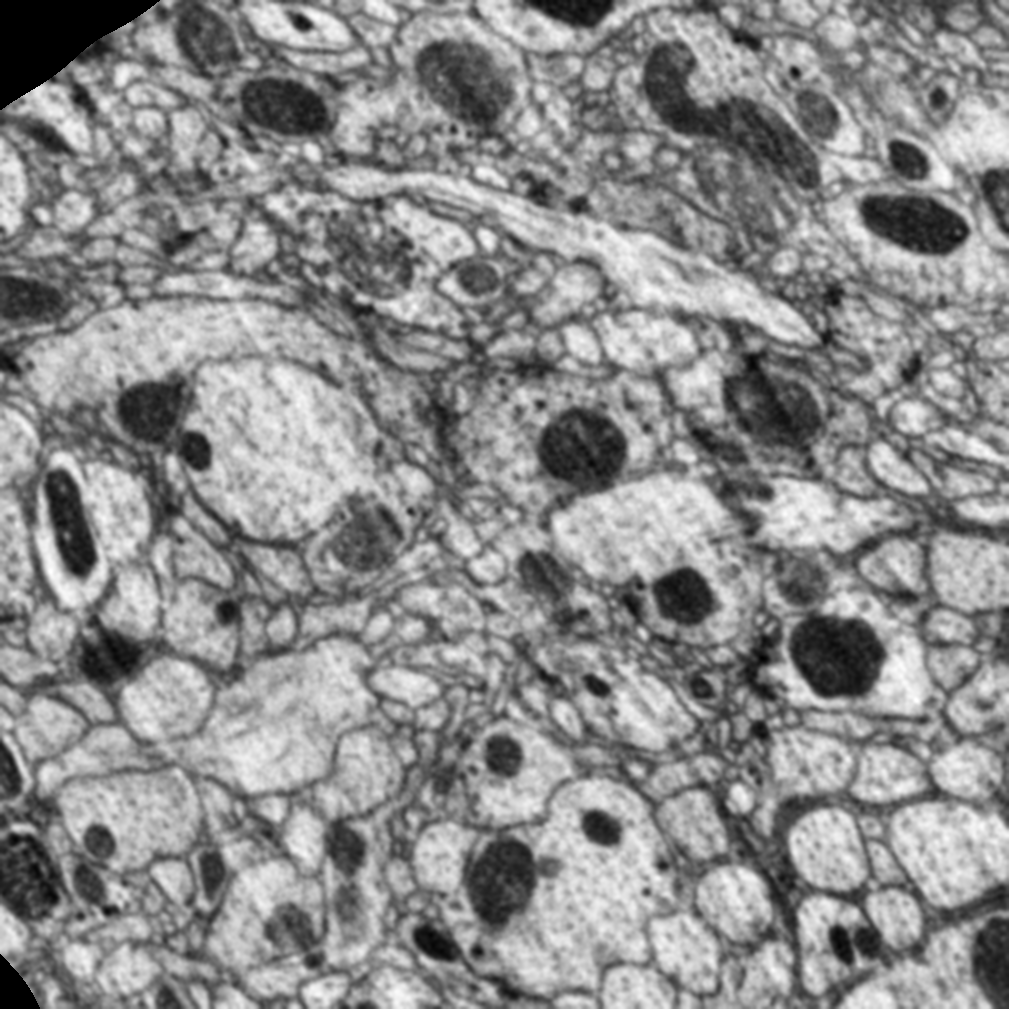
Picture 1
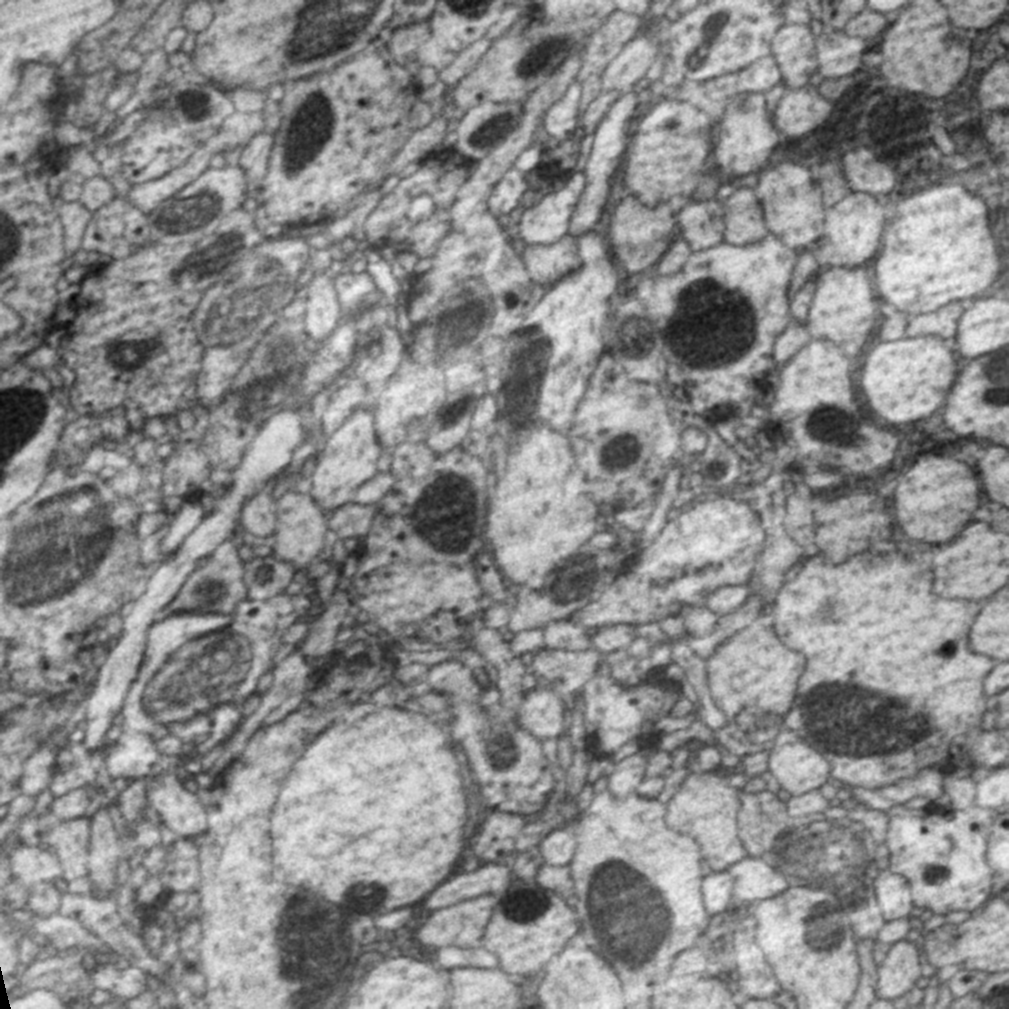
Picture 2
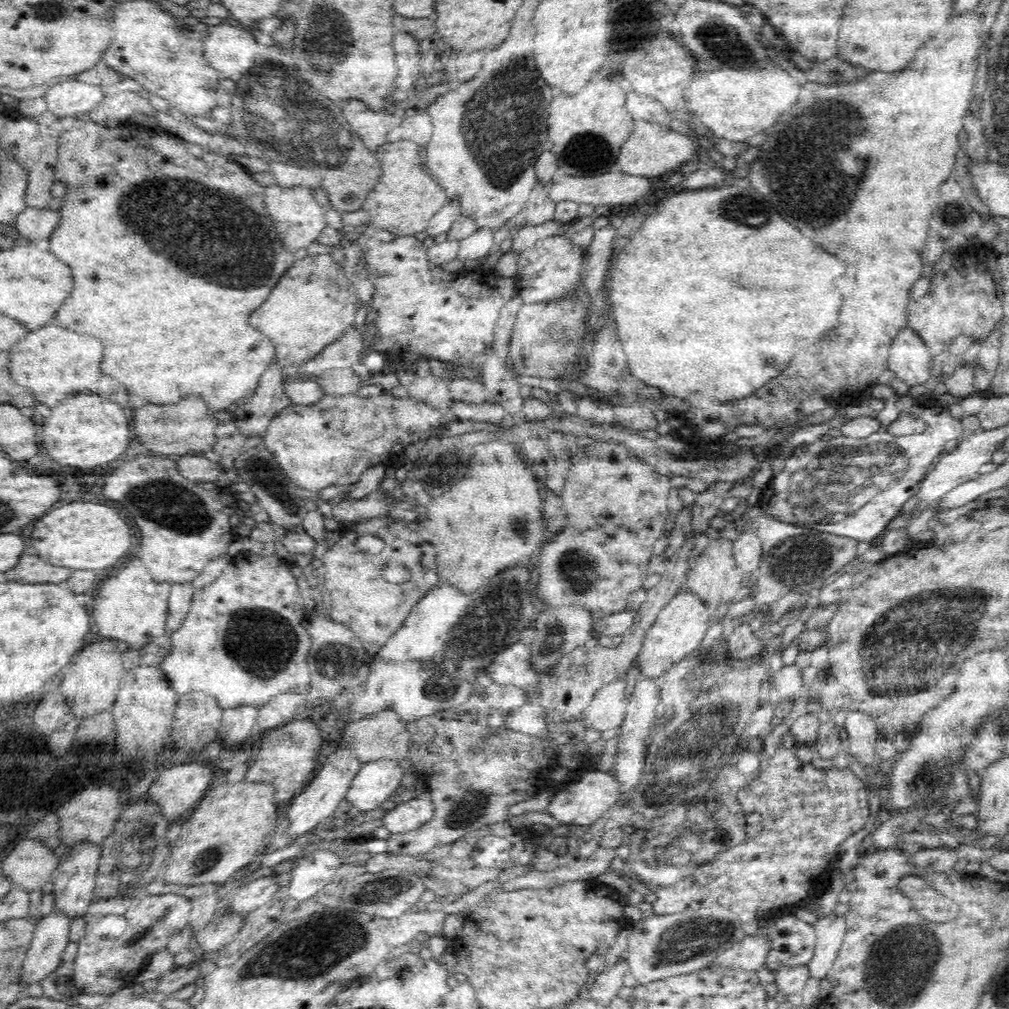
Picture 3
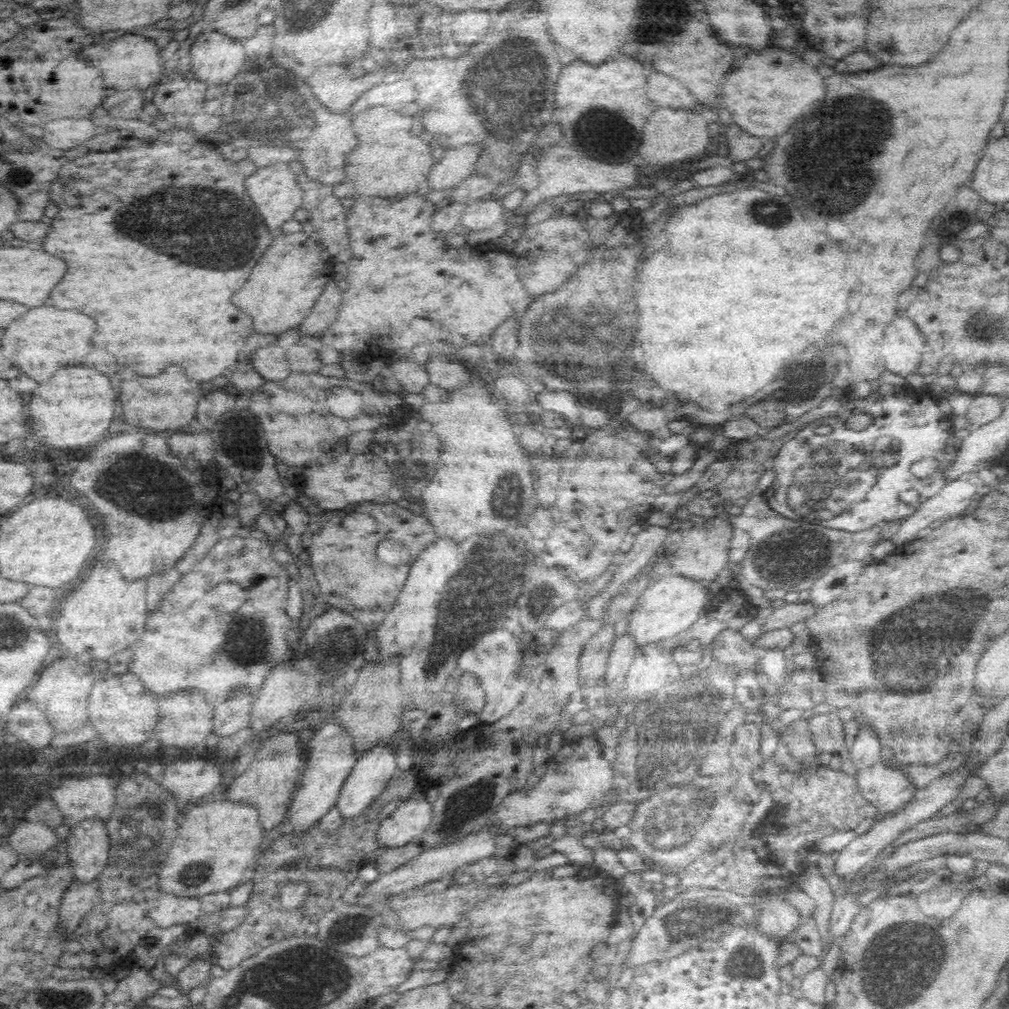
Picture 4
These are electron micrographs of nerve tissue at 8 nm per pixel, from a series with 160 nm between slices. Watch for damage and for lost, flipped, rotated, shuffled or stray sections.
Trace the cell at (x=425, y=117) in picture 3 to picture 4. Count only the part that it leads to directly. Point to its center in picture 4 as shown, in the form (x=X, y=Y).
(x=397, y=94)

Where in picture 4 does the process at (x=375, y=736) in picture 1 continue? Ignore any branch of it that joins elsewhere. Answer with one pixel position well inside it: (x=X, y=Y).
(x=387, y=162)

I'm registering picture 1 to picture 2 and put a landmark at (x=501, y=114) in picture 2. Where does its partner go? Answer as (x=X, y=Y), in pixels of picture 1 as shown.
(x=968, y=405)

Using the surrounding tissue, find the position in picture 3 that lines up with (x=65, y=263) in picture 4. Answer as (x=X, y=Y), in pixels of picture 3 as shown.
(x=60, y=268)

